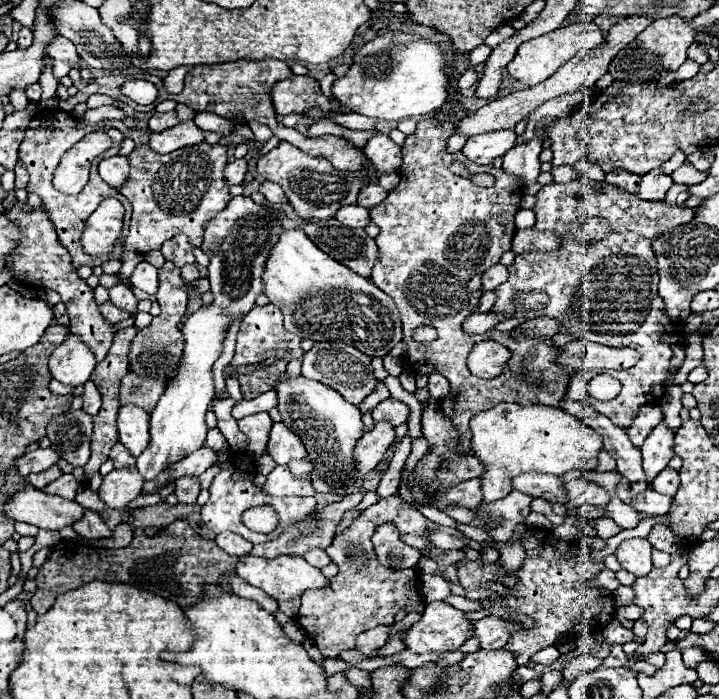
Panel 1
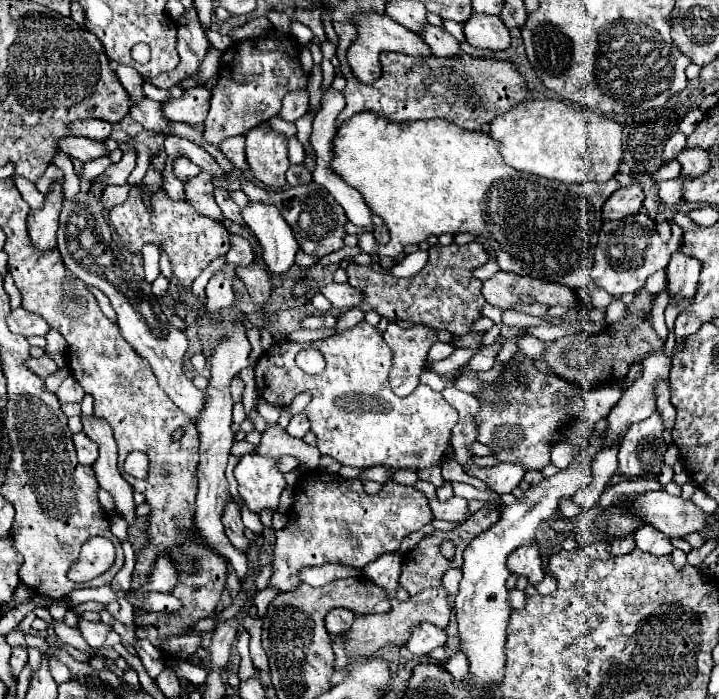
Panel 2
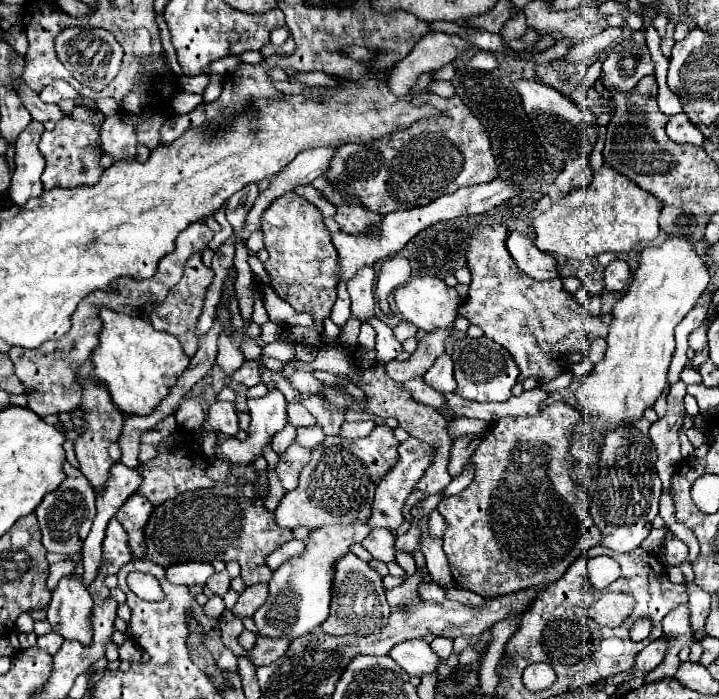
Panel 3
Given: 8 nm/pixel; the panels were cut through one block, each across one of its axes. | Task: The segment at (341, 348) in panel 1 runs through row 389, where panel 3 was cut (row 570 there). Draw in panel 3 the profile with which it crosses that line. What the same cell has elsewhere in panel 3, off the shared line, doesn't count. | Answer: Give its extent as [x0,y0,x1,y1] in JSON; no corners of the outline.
[322,552,390,636]

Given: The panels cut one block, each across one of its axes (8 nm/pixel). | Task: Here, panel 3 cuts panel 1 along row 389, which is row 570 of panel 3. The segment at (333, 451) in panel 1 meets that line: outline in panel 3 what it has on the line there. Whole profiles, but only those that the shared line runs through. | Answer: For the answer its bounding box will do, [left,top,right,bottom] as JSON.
[254,520,370,640]

